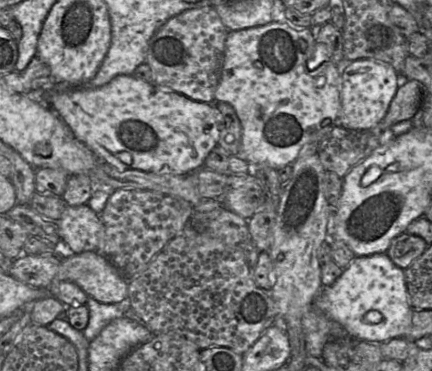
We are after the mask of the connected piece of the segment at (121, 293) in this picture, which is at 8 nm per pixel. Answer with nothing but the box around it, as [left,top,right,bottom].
[56,251,128,304]

